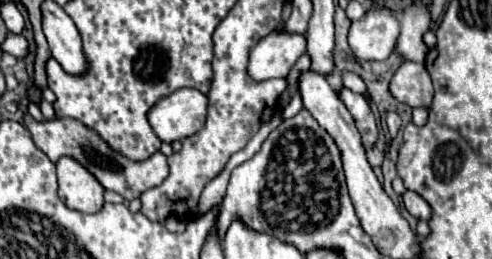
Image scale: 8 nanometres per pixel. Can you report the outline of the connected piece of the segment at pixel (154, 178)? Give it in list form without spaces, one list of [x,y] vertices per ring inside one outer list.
[[[26,113],[24,115],[24,125],[30,131],[36,147],[42,149],[50,157],[50,161],[56,163],[60,157],[72,157],[84,169],[88,169],[100,181],[100,185],[104,189],[116,191],[128,201],[140,197],[144,191],[152,189],[152,187],[158,187],[168,173],[166,157],[162,155],[162,151],[156,151],[154,155],[150,155],[144,161],[132,161],[132,159],[120,155],[118,151],[114,151],[94,129],[82,125],[78,119],[70,119],[70,117],[58,119],[58,117],[54,117],[54,119],[46,119],[46,121],[38,123],[36,119],[32,119]]]

